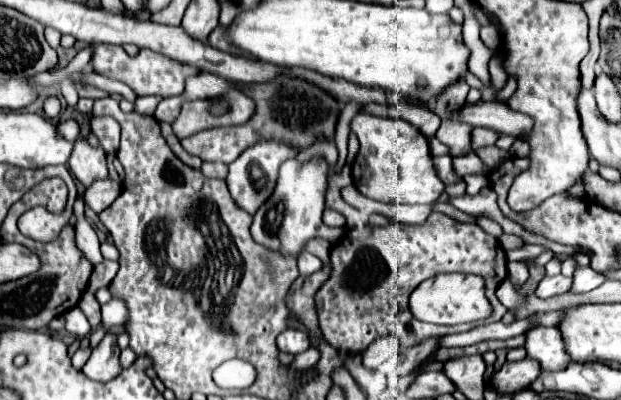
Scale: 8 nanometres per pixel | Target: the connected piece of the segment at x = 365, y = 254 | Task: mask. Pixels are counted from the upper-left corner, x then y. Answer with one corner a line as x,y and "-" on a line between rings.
433,212
419,226
393,222
389,226
363,226
363,228
347,230
343,234
343,238
331,250
331,264
333,264
331,278
315,294
315,304
317,304
317,314
319,314
319,328
325,336
325,340
337,350
363,352
375,338
387,336
391,332
399,336
401,346
405,350
405,348
413,346
415,342
419,344
421,340
425,340
429,336
445,336
445,334
471,330
473,324
459,324
459,326
425,324
425,322
419,322
417,318
413,318
413,314
409,312
409,294
423,280
427,280
429,276
435,276
439,272
469,272
469,274
479,274
485,280
485,294
493,306
493,312
487,318
487,322
499,322
503,318
503,314
507,312
507,308
495,296
499,282
503,282
507,278
507,256
505,256
505,250
501,248
499,240
493,238
491,234
483,232
477,224
457,222
441,212

